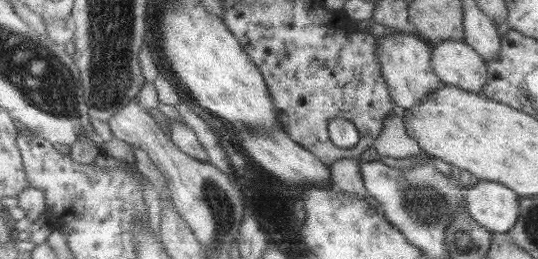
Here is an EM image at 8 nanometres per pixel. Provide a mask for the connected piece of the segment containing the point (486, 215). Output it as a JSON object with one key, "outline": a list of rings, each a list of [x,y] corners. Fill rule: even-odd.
{"outline":[[[479,180],[465,189],[468,213],[493,233],[509,232],[518,221],[519,196],[500,182]]]}

